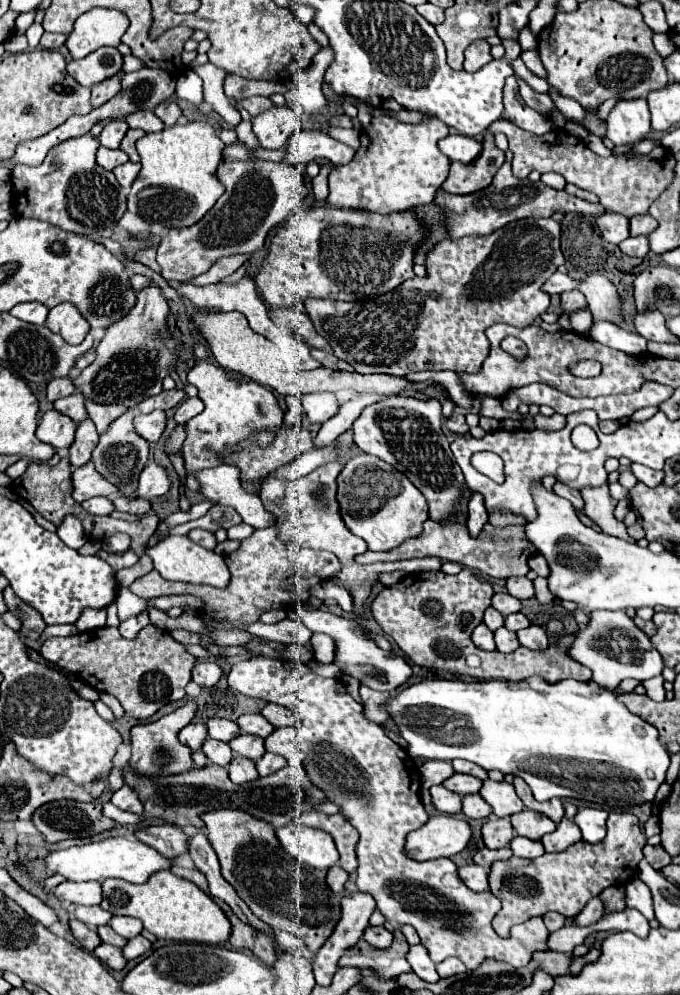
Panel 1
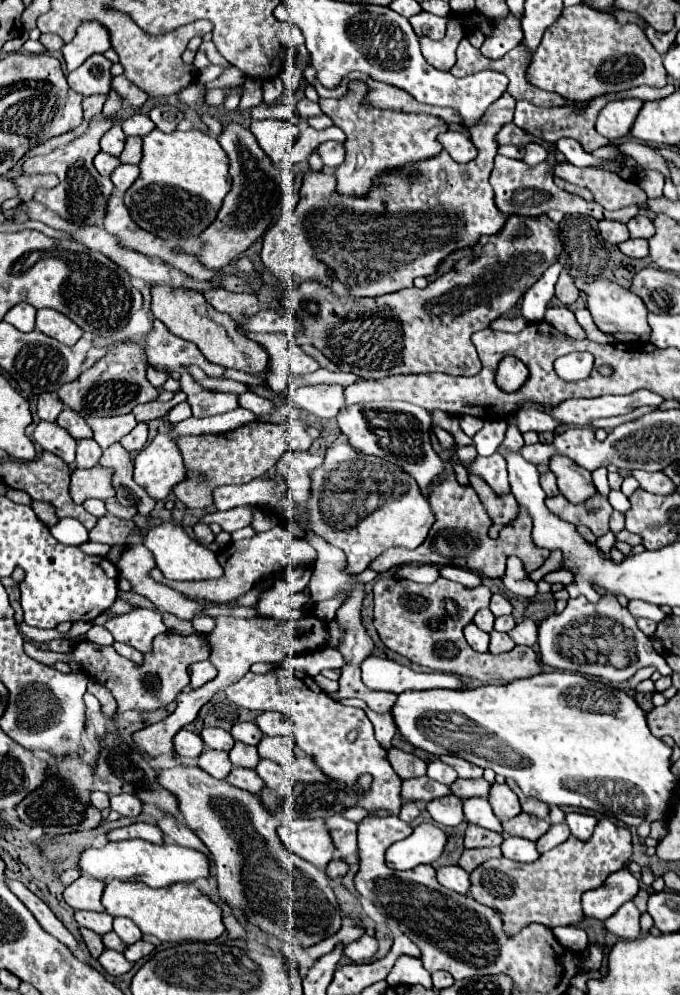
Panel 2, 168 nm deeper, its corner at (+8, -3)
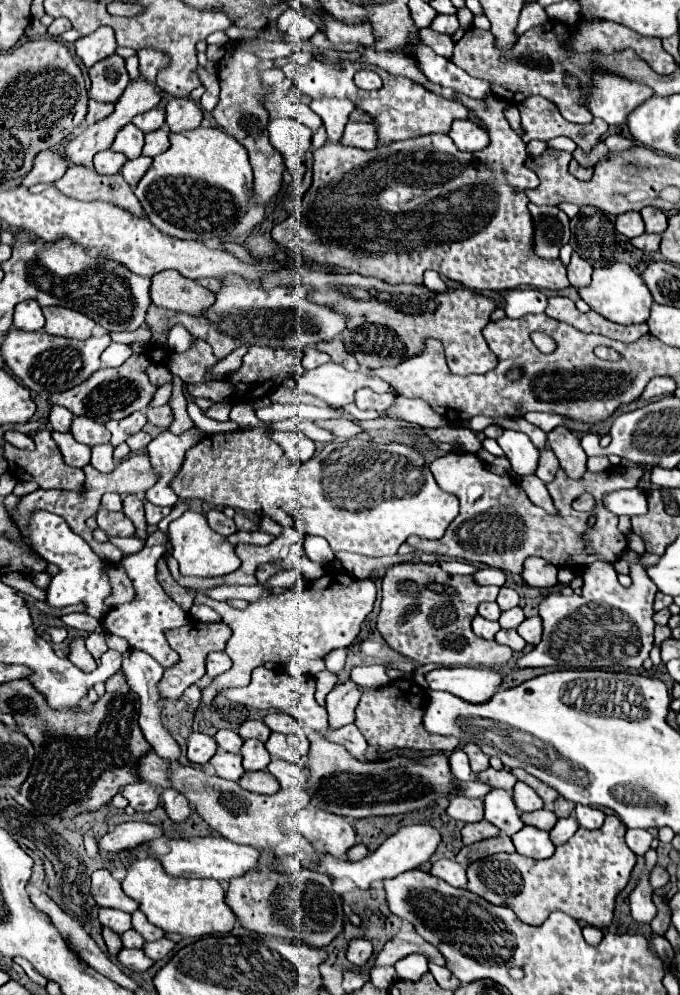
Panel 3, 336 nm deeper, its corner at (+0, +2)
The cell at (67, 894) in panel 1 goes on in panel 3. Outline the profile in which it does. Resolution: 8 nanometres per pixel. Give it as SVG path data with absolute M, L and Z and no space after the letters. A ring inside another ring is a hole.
M95 870L91 876L91 894L99 906L117 908L123 912L135 912L139 904L125 896L121 890L121 882L111 876L109 870Z

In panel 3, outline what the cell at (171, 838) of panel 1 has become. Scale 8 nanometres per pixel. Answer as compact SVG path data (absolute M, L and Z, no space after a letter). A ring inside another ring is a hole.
M125 822L125 824L119 824L113 832L105 834L99 840L99 848L105 852L111 852L111 854L117 854L117 852L129 850L129 848L135 848L143 842L149 842L153 838L159 838L161 834L163 834L163 830L153 824Z

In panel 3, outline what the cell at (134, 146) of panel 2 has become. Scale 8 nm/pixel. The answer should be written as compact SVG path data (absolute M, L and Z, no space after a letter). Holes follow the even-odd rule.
M157 130L151 134L145 134L145 146L143 146L143 156L157 156L169 148L169 132L167 130Z

